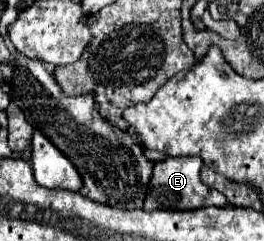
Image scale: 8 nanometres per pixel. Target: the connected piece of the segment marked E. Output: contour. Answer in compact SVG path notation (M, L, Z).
M178 156L178 158L166 158L162 162L156 162L154 176L150 180L150 190L144 200L144 210L196 210L204 206L226 206L228 200L224 194L220 194L214 188L208 188L200 180L200 168L202 158L198 156Z

